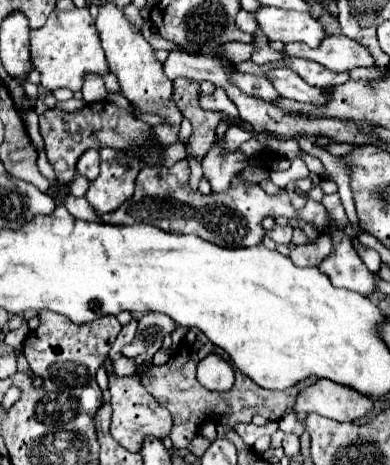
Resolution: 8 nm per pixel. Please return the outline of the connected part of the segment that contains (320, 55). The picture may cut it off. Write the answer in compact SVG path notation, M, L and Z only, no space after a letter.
M328 36L328 40L324 40L324 44L320 44L320 48L308 48L306 44L286 44L286 54L318 62L332 72L350 72L352 68L360 68L360 66L374 68L374 58L372 58L370 50L346 36Z

